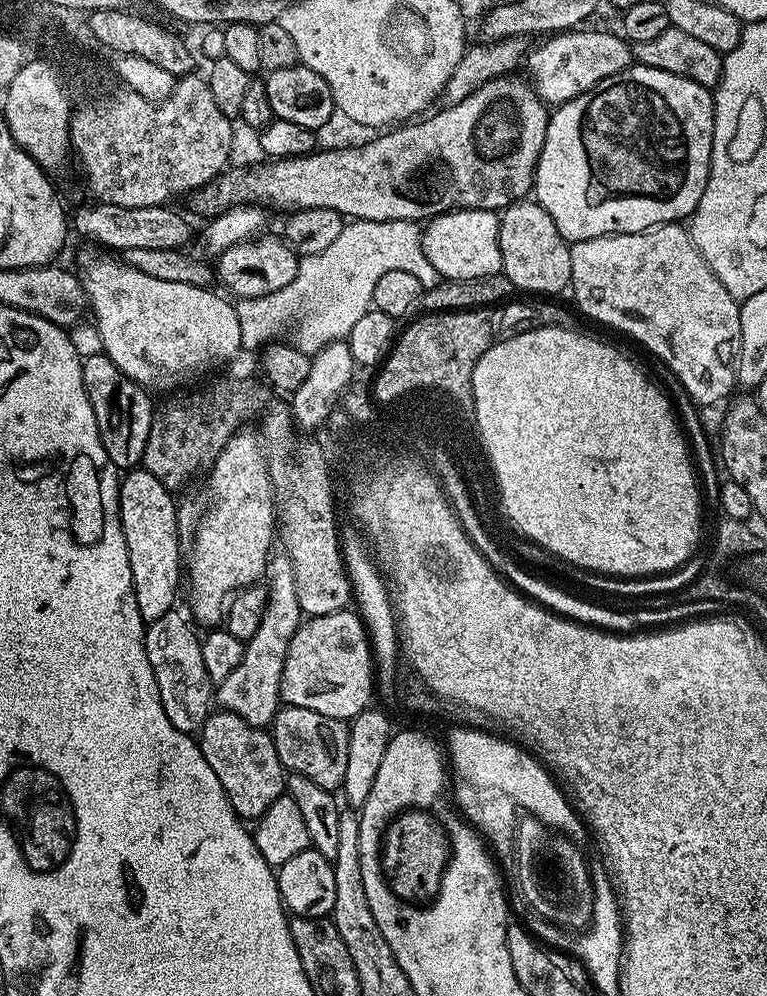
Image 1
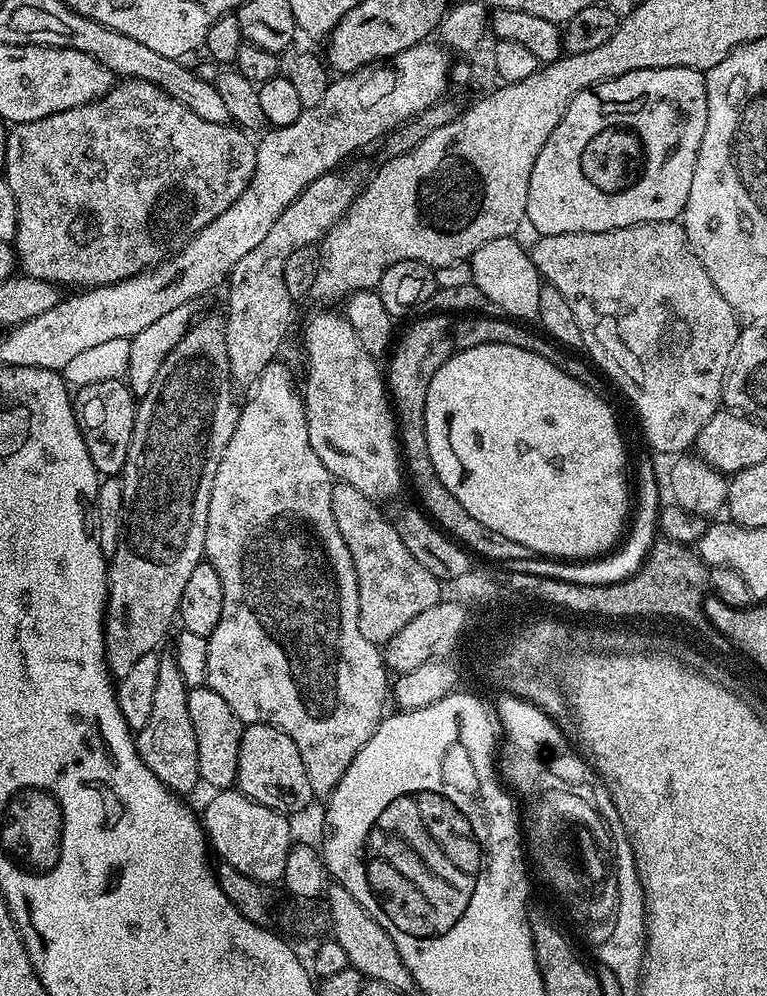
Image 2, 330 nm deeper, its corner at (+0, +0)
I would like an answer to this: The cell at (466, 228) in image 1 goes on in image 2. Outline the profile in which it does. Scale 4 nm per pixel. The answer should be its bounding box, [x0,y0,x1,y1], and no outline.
[470,236,542,322]

